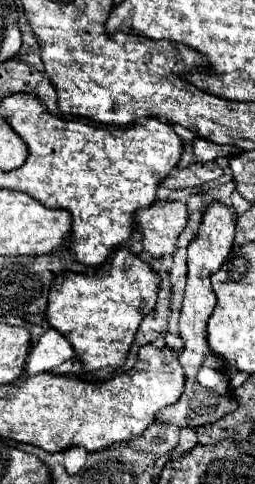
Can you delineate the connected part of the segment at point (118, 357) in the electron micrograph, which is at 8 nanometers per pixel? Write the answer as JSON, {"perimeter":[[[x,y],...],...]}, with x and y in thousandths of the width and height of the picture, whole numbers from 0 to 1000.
{"perimeter":[[[482,508],[365,566],[247,558],[208,579],[192,603],[184,661],[200,678],[231,682],[286,711],[325,764],[459,764],[498,744],[553,661],[608,636],[624,583],[631,579],[592,558],[592,550],[522,525],[498,508]]]}

